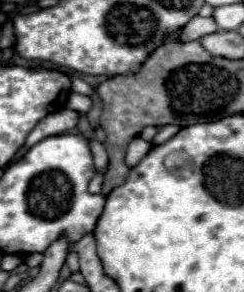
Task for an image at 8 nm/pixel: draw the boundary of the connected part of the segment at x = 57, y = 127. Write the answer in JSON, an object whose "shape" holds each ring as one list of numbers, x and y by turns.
{"shape":[[60,109,60,111,56,111,56,113,46,115,46,117,32,129,32,133,28,135,24,147,16,153,16,157,22,157,28,147,36,145,36,141,42,141,44,137,60,135,60,133,66,133,66,131,74,129,76,123,78,123,78,113,72,111,72,109]]}

